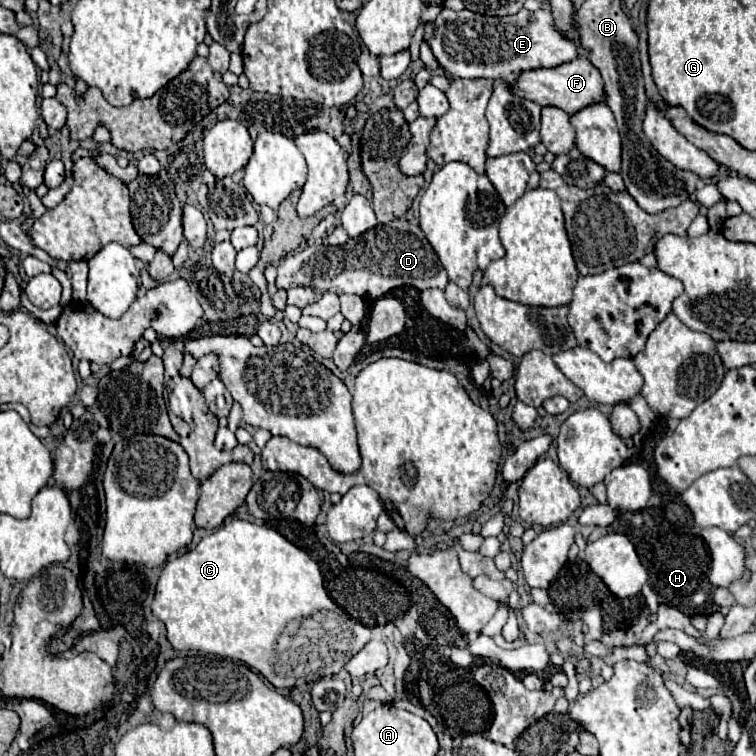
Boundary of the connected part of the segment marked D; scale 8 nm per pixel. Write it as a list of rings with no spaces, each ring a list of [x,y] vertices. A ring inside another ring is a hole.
[[[392,220],[388,224],[378,224],[376,228],[364,232],[360,238],[348,240],[346,246],[308,246],[300,252],[288,254],[280,262],[280,274],[276,278],[276,288],[288,290],[292,284],[302,284],[318,292],[334,294],[358,294],[368,298],[380,298],[392,288],[414,286],[418,290],[440,288],[448,284],[444,266],[438,262],[432,246],[426,242],[422,230],[408,220]],[[302,270],[302,282],[300,282]]]

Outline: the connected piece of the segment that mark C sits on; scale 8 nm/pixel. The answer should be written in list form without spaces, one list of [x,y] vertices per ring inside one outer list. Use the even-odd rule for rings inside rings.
[[[228,516],[220,527],[208,536],[204,536],[194,550],[166,562],[166,566],[160,574],[156,594],[154,594],[154,600],[152,600],[150,608],[152,608],[152,614],[166,624],[168,642],[176,650],[196,650],[204,654],[215,654],[216,656],[222,656],[222,658],[230,658],[230,660],[240,660],[240,662],[248,664],[252,670],[256,670],[258,674],[262,674],[276,688],[294,688],[300,682],[308,684],[308,682],[316,682],[324,676],[338,674],[344,668],[344,664],[370,640],[370,628],[366,628],[360,622],[352,620],[342,608],[338,608],[330,600],[330,596],[324,590],[324,580],[320,578],[318,564],[304,550],[290,544],[284,536],[280,536],[276,530],[272,530],[264,521],[262,524],[260,522],[244,522],[244,520],[236,517],[232,518],[232,516]]]

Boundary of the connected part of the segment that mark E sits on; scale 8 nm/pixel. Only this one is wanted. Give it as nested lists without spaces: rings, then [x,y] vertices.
[[[444,8],[434,20],[434,34],[428,42],[440,66],[452,78],[492,78],[514,82],[518,72],[532,68],[554,68],[578,56],[576,42],[570,42],[552,24],[548,8],[530,12],[522,8],[514,16],[482,16],[470,10],[452,12]]]

